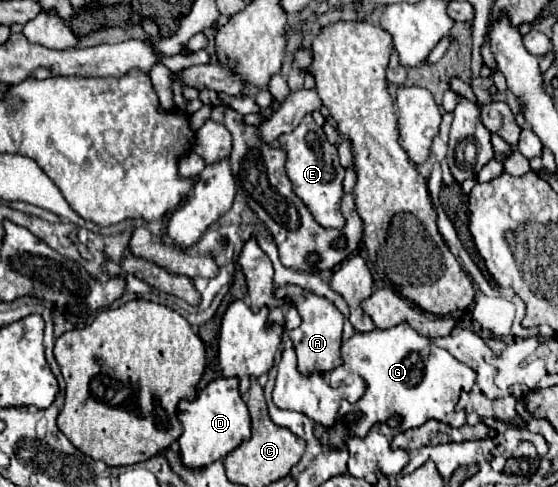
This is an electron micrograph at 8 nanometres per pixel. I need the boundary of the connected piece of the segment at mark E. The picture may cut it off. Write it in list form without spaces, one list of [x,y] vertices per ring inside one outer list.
[[[306,114],[300,126],[290,134],[282,134],[278,142],[280,142],[280,148],[286,150],[288,154],[286,172],[292,182],[292,190],[308,206],[314,220],[324,228],[342,228],[344,218],[340,214],[340,198],[342,198],[344,168],[338,164],[338,152],[328,142],[322,126],[318,126],[314,118]]]

